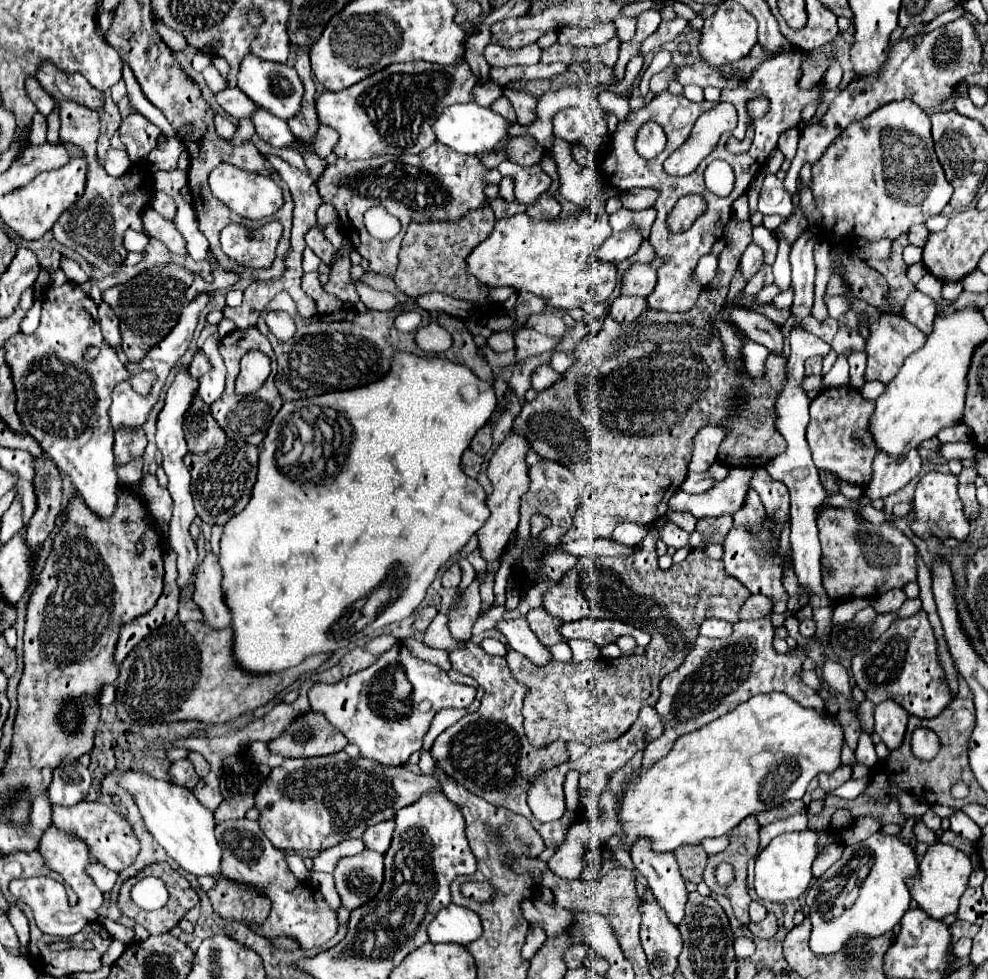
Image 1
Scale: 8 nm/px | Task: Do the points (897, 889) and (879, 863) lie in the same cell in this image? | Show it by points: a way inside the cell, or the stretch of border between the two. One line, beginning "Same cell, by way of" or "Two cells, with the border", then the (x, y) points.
Same cell, by way of (898, 887)

